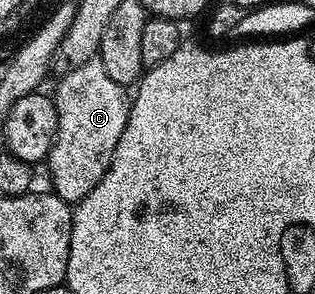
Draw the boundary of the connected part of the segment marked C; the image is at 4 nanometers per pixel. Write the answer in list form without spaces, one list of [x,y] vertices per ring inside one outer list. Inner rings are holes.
[[[99,61],[78,63],[61,79],[57,87],[55,102],[57,105],[57,136],[53,138],[53,148],[47,156],[49,175],[53,178],[52,194],[58,195],[70,205],[76,205],[91,189],[99,185],[99,181],[109,172],[115,149],[119,145],[119,137],[123,137],[123,129],[129,116],[130,96],[125,96],[126,88],[122,84],[111,81],[107,69]]]

